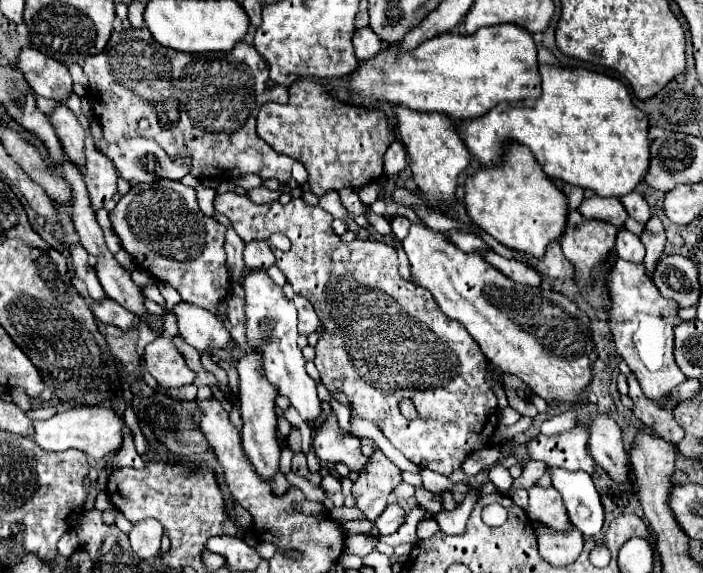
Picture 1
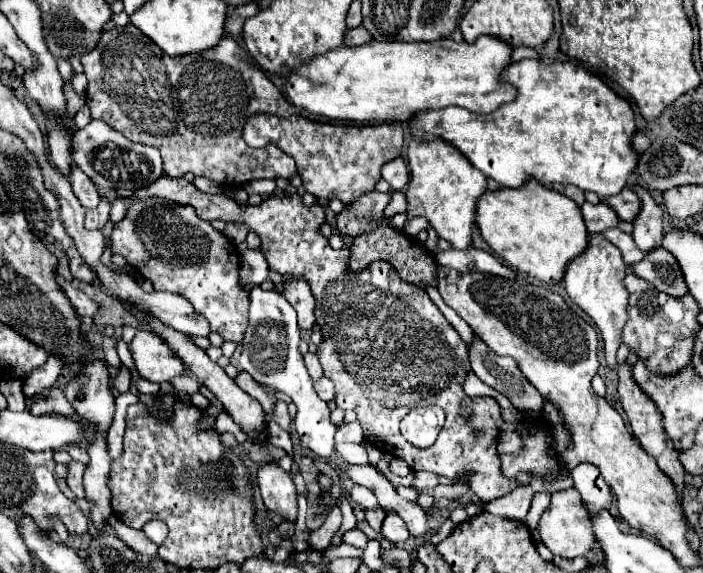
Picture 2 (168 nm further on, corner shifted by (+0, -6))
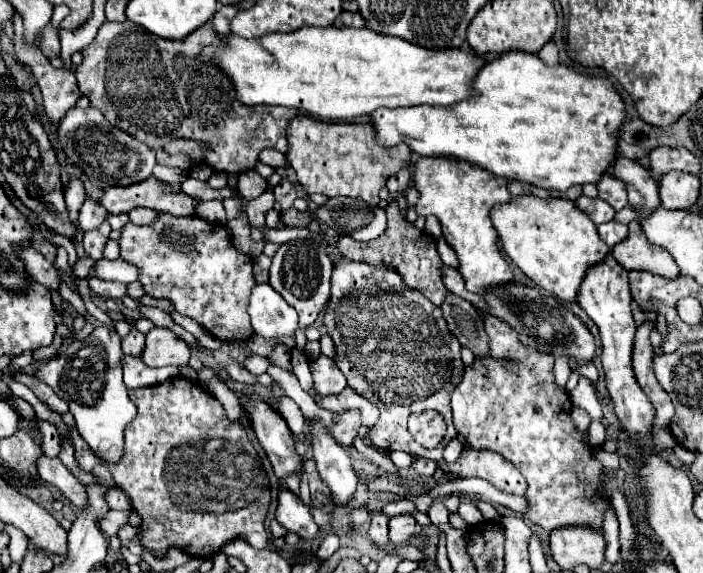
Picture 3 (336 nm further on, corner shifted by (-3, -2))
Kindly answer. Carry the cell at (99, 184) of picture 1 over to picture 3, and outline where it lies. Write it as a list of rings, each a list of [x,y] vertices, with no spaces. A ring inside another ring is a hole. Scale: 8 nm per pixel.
[[[105,221],[103,225],[99,225],[99,229],[83,233],[83,247],[93,261],[99,261],[103,257],[103,247],[105,247],[105,241],[109,239],[109,231],[111,231],[111,225]]]

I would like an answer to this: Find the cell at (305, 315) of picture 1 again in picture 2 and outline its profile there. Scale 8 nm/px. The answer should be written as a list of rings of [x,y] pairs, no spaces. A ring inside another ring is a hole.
[[[286,279],[282,295],[296,309],[300,329],[312,329],[316,323],[316,319],[314,319],[316,299],[310,291],[310,285],[304,279]]]

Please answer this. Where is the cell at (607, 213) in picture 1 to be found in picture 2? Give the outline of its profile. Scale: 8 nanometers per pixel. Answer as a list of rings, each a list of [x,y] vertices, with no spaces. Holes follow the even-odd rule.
[[[584,203],[582,205],[582,215],[584,215],[584,221],[586,221],[586,227],[590,233],[602,233],[606,229],[612,229],[618,225],[618,217],[614,213],[614,209],[608,209],[608,205],[604,203],[598,203],[598,205],[592,205],[592,203]]]

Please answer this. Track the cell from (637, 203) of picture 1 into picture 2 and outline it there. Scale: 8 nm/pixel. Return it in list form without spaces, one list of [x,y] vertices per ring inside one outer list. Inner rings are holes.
[[[624,187],[618,195],[602,197],[600,201],[606,203],[608,207],[612,207],[622,221],[634,221],[636,211],[640,211],[640,199],[636,197],[636,193],[630,187]]]

